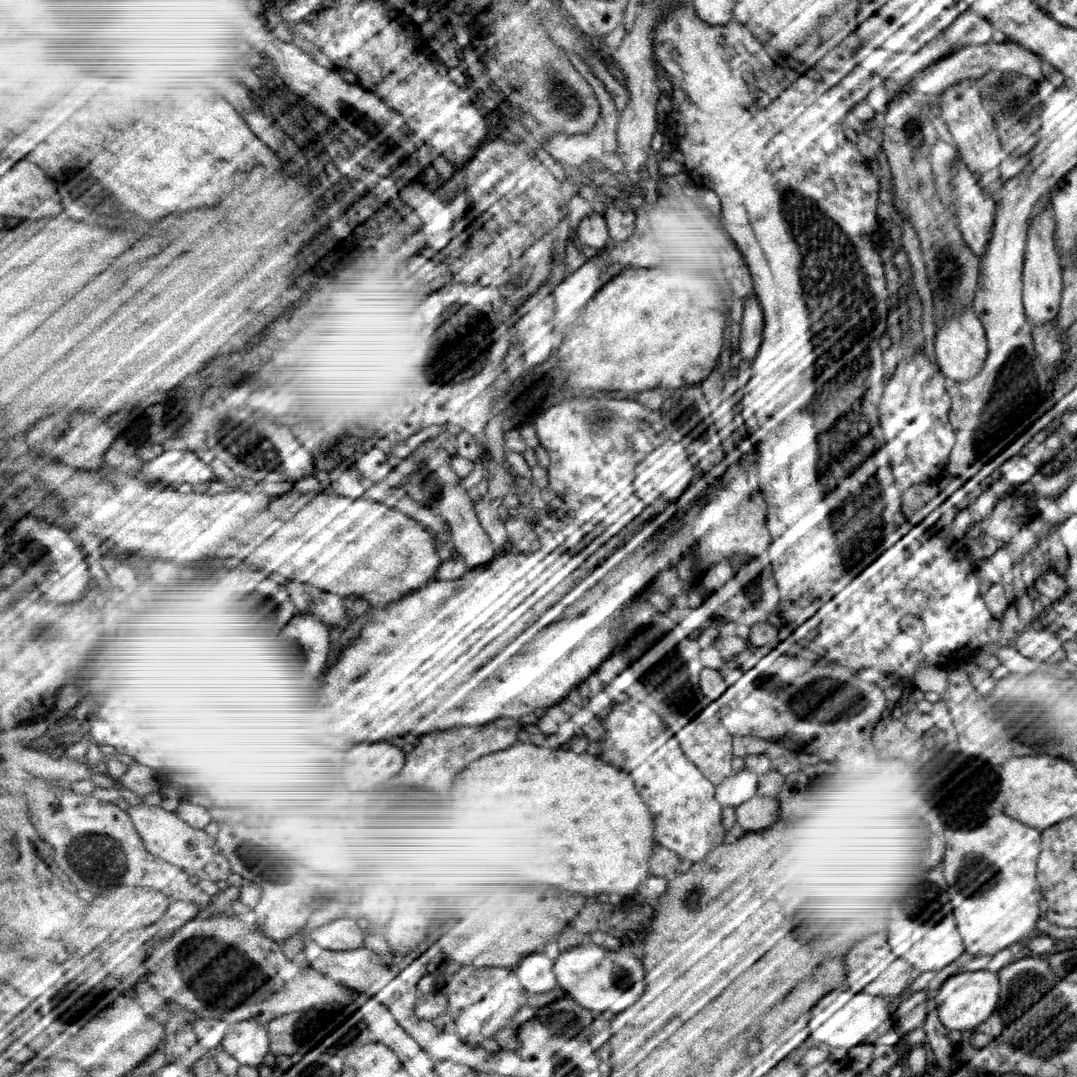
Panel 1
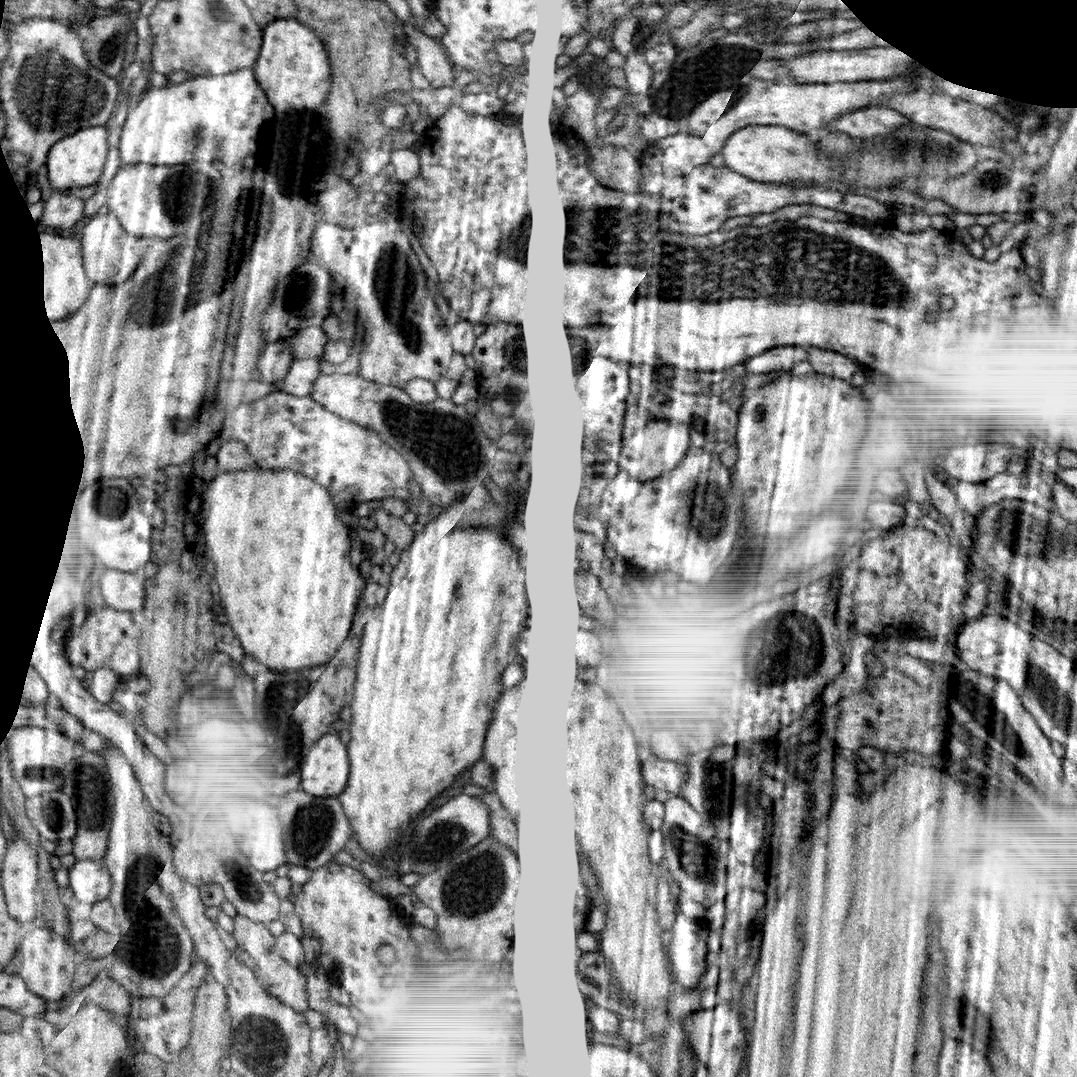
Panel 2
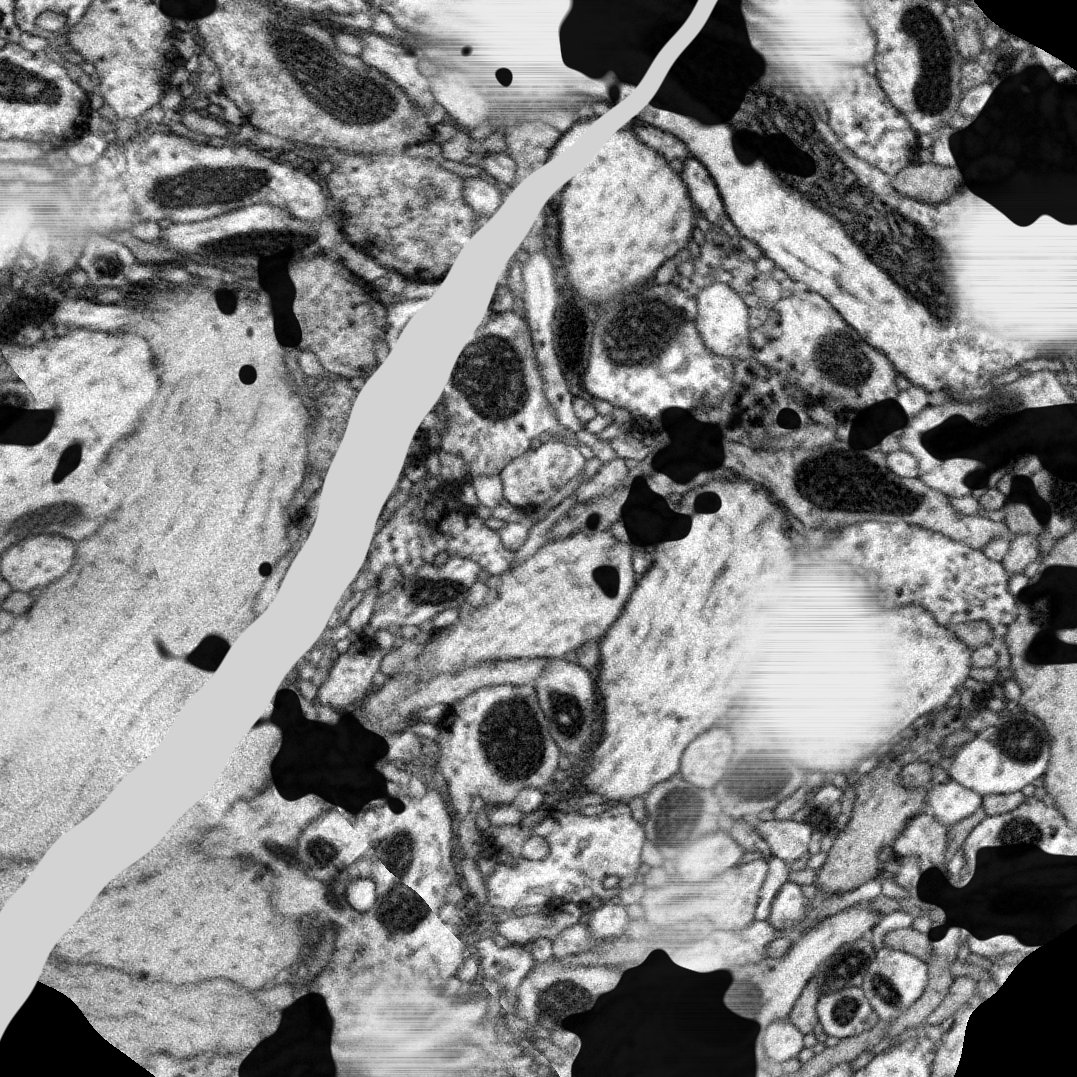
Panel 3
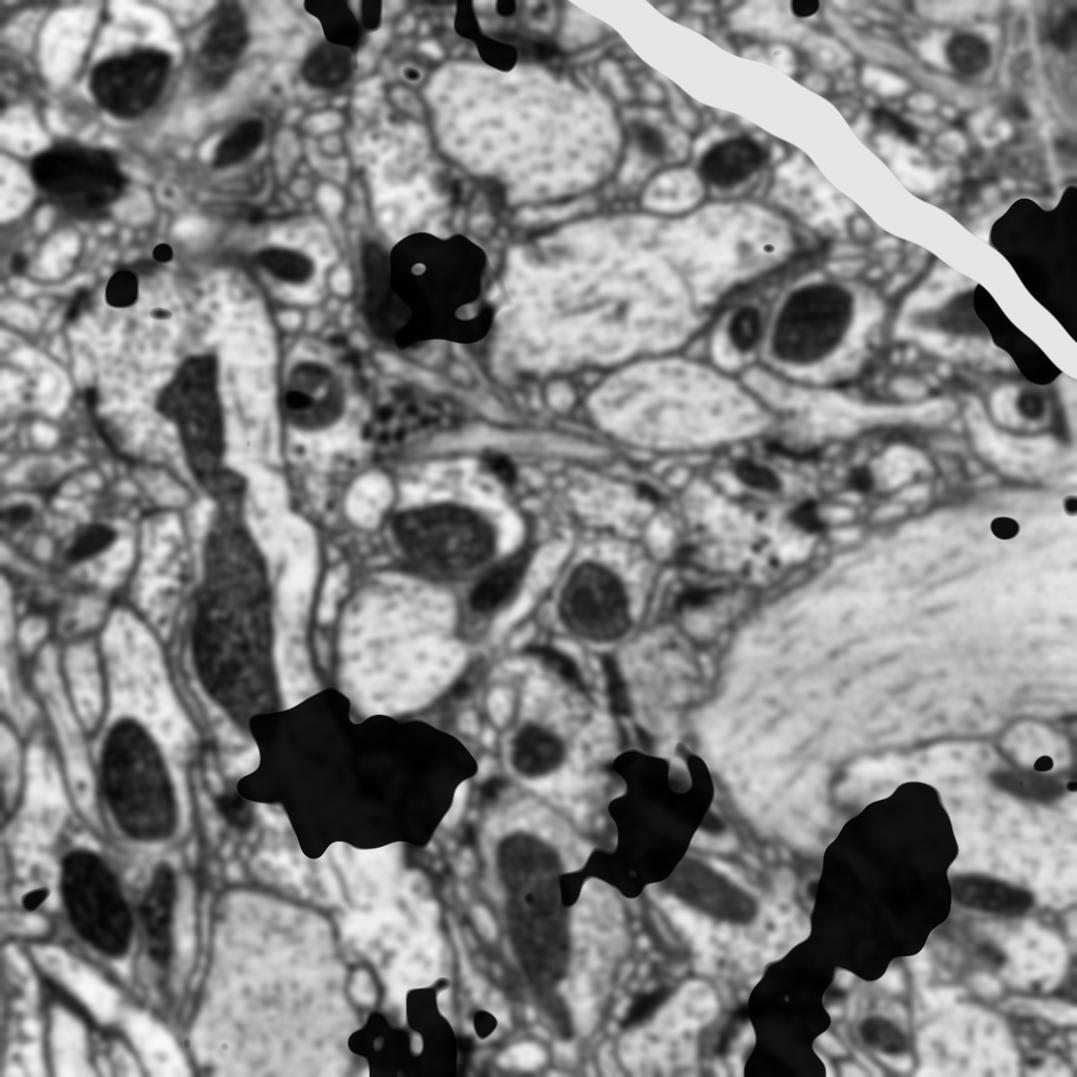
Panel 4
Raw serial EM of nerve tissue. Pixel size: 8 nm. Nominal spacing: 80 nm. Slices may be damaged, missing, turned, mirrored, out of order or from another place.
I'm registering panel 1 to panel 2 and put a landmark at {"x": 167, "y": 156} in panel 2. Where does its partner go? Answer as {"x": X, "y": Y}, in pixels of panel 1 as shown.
{"x": 960, "y": 913}

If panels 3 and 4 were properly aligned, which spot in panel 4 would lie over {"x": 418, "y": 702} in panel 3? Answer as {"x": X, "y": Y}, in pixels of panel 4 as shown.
{"x": 855, "y": 409}

